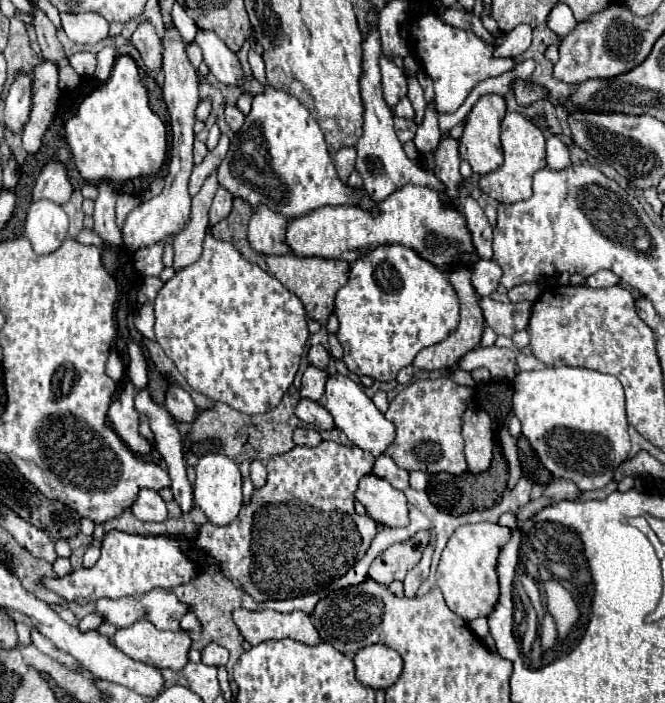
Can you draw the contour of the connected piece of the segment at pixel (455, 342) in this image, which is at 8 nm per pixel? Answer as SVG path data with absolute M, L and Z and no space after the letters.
M455 268L455 272L447 272L447 278L451 282L451 286L455 288L457 296L459 296L459 304L461 304L461 322L459 322L459 328L455 330L455 334L451 334L447 340L435 344L435 346L429 346L429 348L423 348L415 360L413 360L413 366L415 368L421 368L421 370L443 370L443 368L449 368L453 366L463 354L467 354L469 350L477 348L479 342L481 342L481 336L483 336L483 328L485 328L485 320L483 320L483 312L479 308L479 296L475 292L475 288L471 286L471 268Z

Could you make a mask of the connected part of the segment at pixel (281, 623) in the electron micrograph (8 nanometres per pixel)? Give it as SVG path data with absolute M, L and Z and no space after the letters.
M237 608L233 612L233 620L251 646L279 638L293 638L307 646L315 646L321 642L315 626L311 624L311 618L299 610L281 614L275 610L251 612L245 608Z

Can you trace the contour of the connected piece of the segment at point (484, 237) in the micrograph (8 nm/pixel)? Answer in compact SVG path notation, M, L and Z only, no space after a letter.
M467 196L461 202L461 212L467 220L467 228L471 232L477 256L489 260L493 256L493 248L491 248L493 232L491 232L491 224L487 222L487 216L483 214L483 208L471 196Z

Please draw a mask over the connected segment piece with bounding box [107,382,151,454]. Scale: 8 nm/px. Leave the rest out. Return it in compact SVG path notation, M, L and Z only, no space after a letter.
M127 382L119 398L111 404L107 416L113 430L135 454L149 454L151 442L139 434L139 414L133 408L133 396L135 396L135 388L131 382Z

